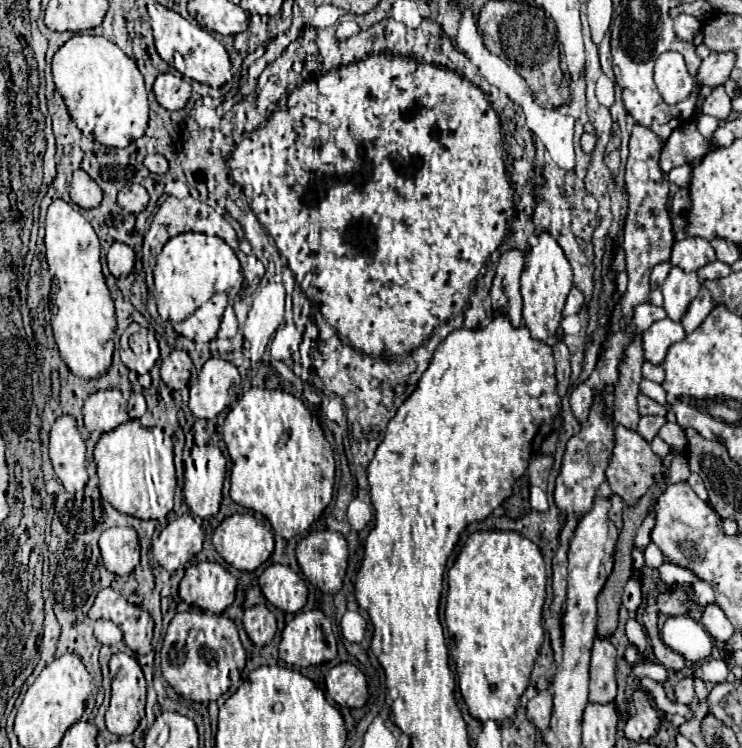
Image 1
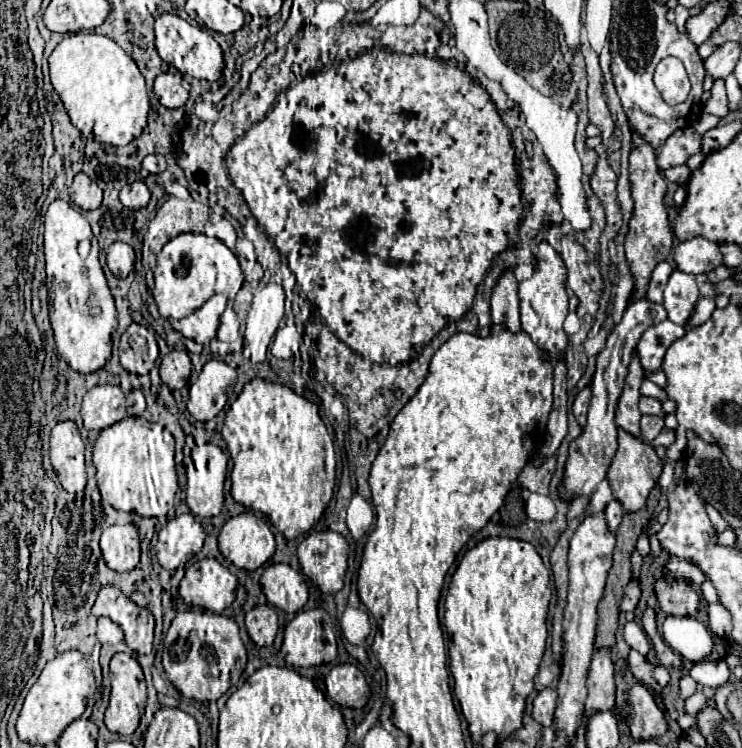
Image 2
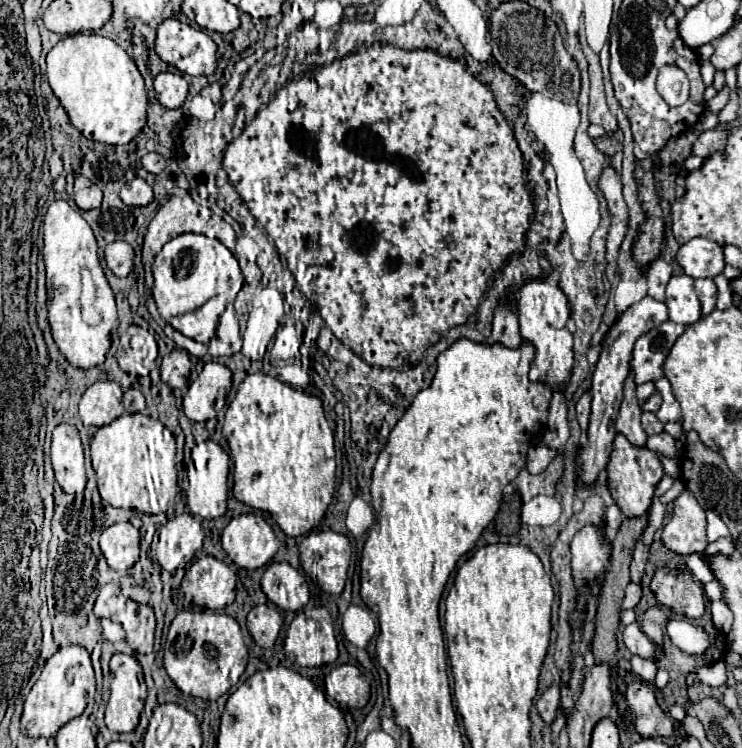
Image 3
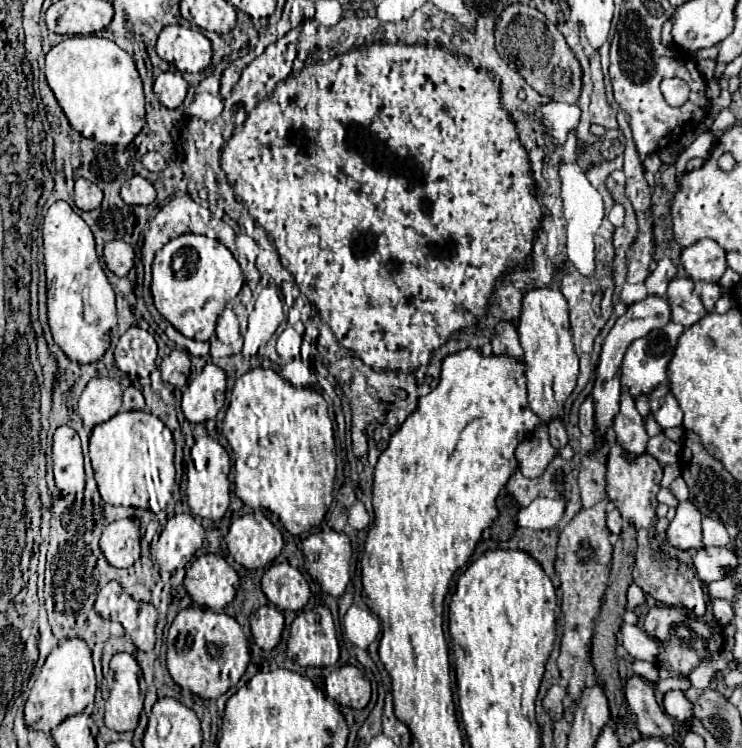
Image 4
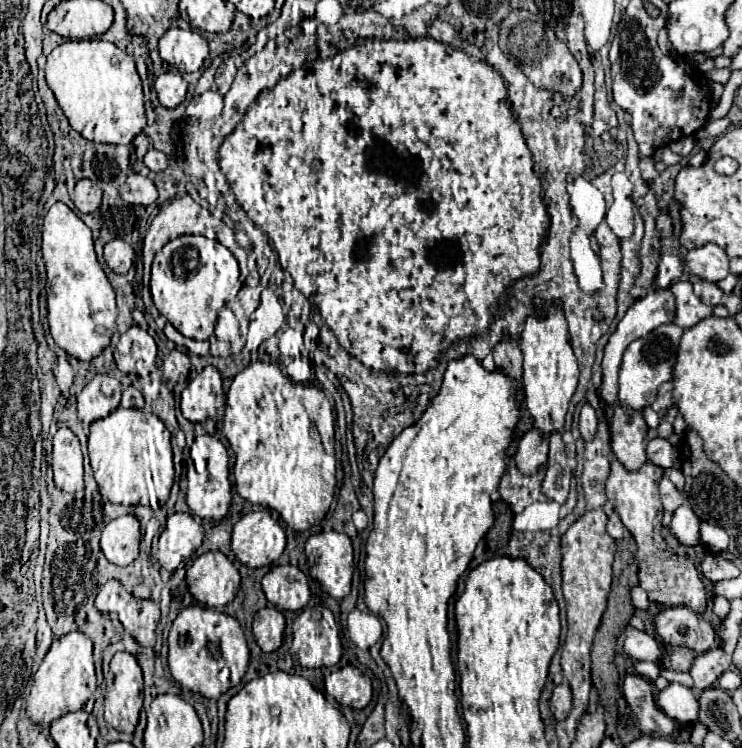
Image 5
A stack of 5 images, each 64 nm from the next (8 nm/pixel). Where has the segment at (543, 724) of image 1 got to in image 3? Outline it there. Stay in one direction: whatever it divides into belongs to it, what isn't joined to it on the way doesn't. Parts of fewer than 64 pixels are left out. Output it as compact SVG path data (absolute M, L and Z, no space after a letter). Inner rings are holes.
M550 686L550 688L540 696L540 700L536 702L536 708L538 708L538 712L540 712L540 716L542 716L544 722L550 724L550 722L554 722L556 716L560 714L560 698L562 698L560 686Z

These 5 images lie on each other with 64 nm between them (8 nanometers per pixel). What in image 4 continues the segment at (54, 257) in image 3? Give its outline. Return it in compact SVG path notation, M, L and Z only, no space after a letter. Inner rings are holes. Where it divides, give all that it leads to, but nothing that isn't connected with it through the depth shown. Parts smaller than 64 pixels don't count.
M54 202L42 226L44 266L48 288L48 320L54 342L78 364L98 362L110 346L110 330L116 326L114 290L98 262L94 236L88 224L70 208L68 202Z

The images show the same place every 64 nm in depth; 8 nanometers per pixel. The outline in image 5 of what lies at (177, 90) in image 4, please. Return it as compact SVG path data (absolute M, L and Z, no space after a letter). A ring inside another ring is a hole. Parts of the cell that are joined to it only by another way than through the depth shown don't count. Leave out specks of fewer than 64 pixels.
M164 72L156 78L154 88L158 92L158 100L160 100L162 106L176 108L178 104L184 102L188 84L186 84L186 80L182 78L180 72Z

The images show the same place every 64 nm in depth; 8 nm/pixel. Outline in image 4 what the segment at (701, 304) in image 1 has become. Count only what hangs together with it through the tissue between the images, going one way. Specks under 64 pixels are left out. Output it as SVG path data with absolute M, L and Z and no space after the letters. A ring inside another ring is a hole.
M696 281L694 290L699 295L700 300L702 300L702 304L704 304L710 312L714 310L716 300L722 296L720 286L718 286L718 284L712 284L712 282Z

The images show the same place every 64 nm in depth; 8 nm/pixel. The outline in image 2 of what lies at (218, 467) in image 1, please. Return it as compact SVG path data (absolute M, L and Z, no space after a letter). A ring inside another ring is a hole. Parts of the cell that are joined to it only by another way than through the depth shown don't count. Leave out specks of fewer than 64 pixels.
M206 444L202 448L196 446L190 456L192 462L186 462L186 504L196 516L218 516L224 508L224 480L228 472L228 458L214 444Z

